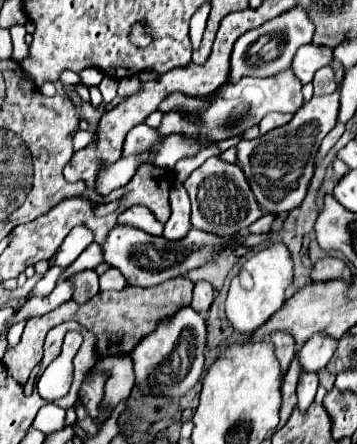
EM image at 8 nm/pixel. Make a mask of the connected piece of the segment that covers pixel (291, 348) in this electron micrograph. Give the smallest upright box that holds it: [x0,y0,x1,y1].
[269,331,295,375]

